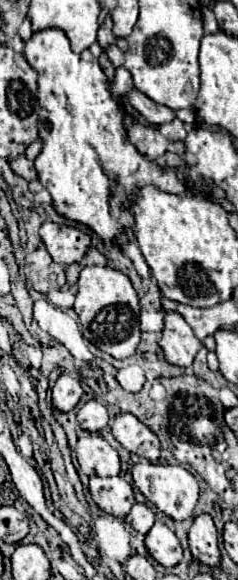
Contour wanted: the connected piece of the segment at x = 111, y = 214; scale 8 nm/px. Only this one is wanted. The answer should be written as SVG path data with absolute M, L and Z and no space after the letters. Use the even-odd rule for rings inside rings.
M62 29L36 31L24 43L24 57L38 71L38 129L44 149L34 163L40 183L54 199L54 209L66 219L88 225L104 243L112 243L120 231L134 239L130 231L132 215L118 205L124 203L128 207L132 191L146 183L154 183L168 193L186 193L186 187L176 177L176 169L160 169L156 161L146 159L126 141L122 129L124 111L112 101L110 81L102 73L98 59L88 49L74 53Z

